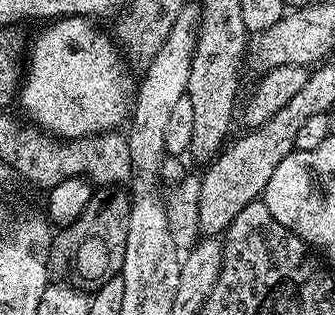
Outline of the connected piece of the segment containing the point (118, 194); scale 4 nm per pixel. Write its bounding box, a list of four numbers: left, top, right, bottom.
[50,187,132,291]

